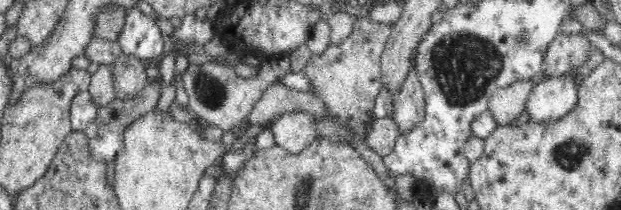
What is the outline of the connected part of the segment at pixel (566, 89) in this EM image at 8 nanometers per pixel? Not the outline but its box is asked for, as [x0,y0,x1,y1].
[523,69,579,123]

